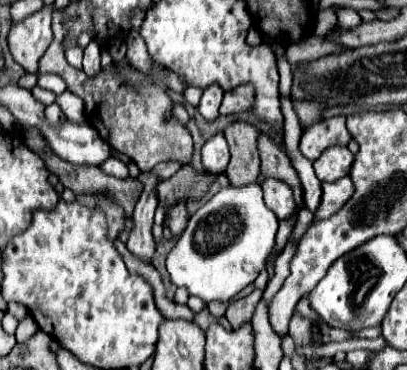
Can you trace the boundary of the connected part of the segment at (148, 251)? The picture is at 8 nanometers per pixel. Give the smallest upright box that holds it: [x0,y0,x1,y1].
[126,173,158,265]

